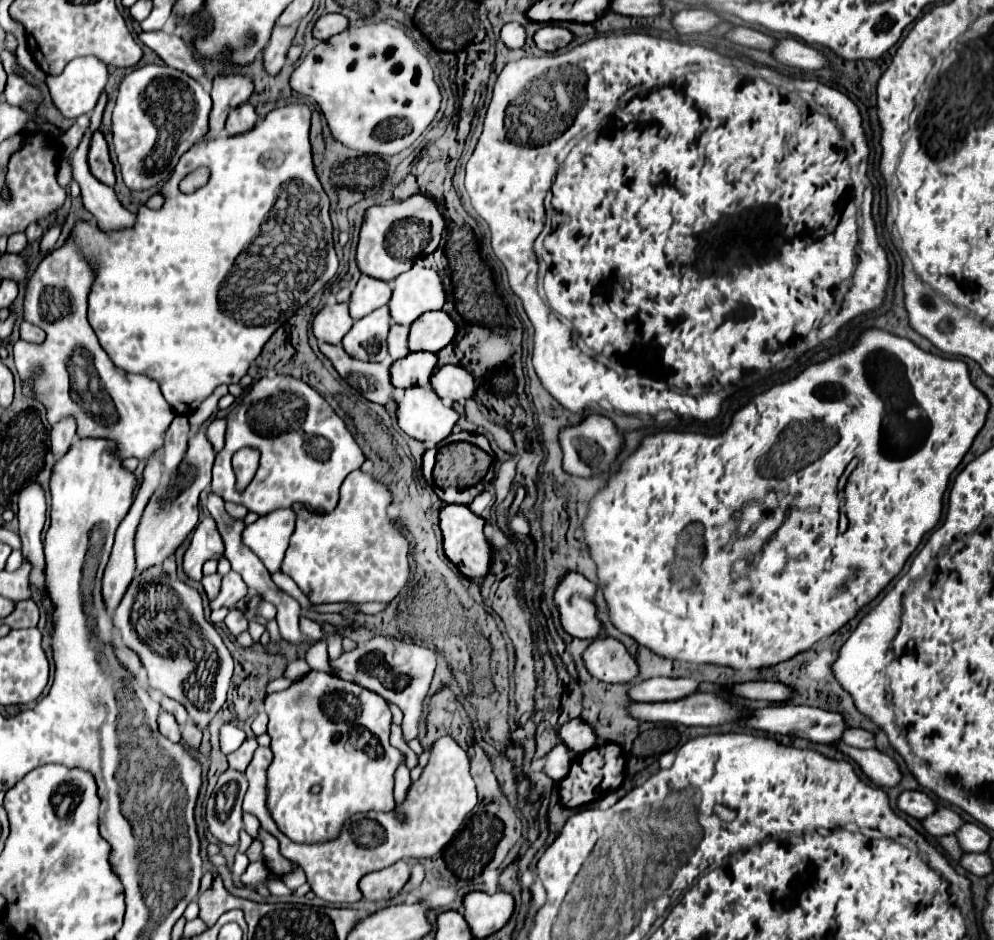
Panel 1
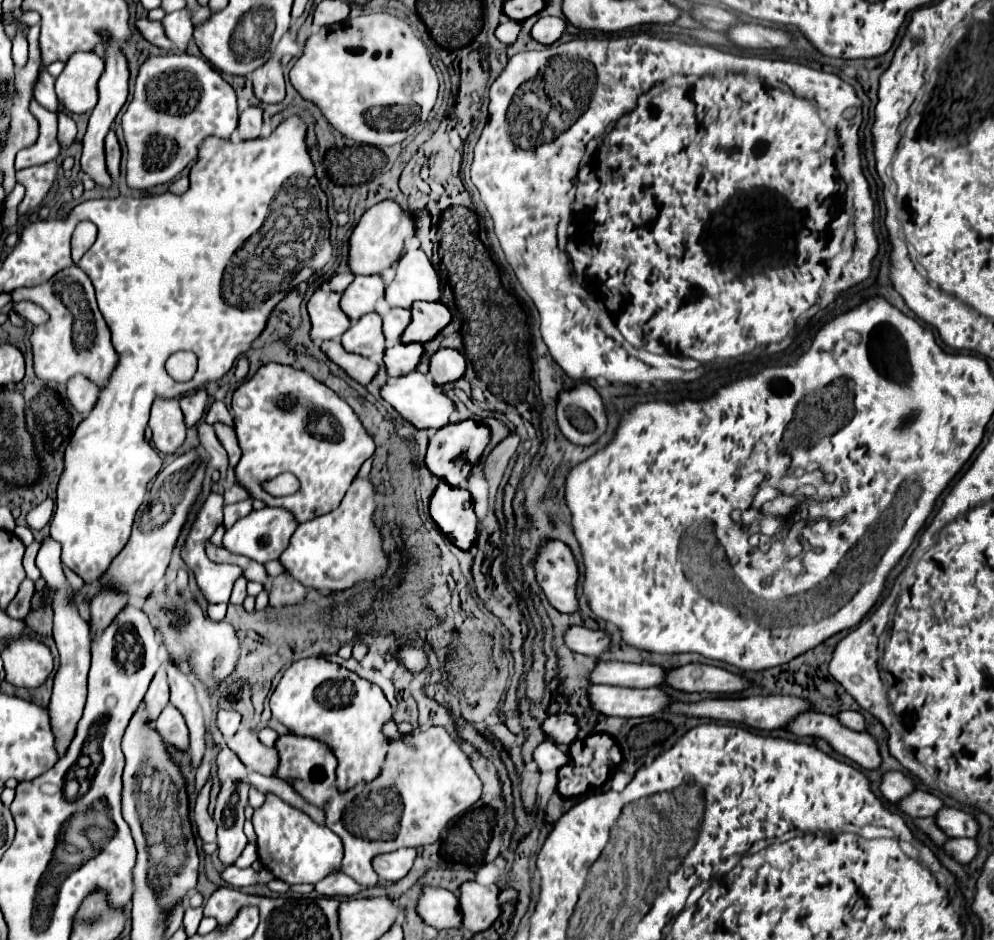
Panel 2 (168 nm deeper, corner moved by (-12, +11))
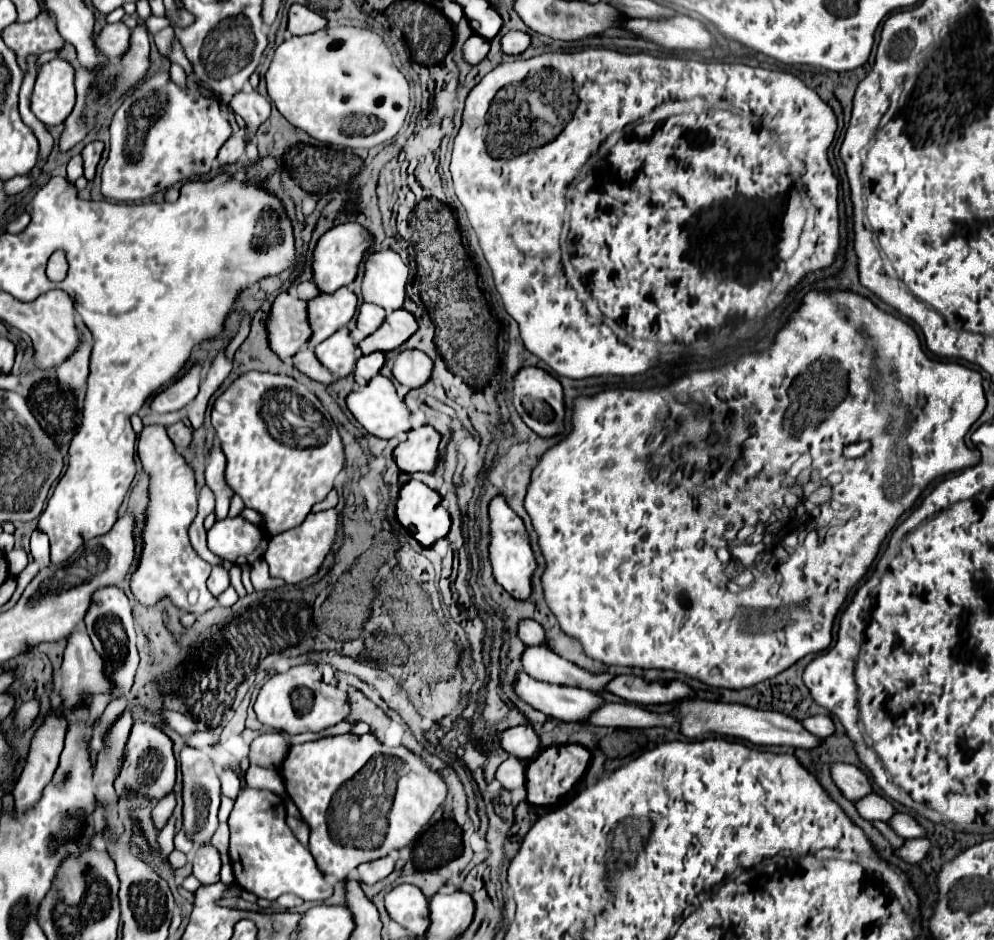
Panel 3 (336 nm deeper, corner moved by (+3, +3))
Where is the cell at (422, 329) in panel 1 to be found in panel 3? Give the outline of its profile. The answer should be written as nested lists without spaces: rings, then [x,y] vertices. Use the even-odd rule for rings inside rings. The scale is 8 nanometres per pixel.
[[[397,309],[385,317],[377,331],[373,331],[359,343],[359,349],[363,351],[363,355],[369,355],[373,351],[393,351],[401,343],[405,343],[415,331],[415,317],[405,309]]]

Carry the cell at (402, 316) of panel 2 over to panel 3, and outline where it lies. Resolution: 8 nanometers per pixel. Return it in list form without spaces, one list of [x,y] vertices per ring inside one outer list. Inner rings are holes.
[[[361,303],[359,307],[359,315],[357,315],[357,333],[361,337],[353,337],[355,343],[359,343],[369,333],[373,333],[377,329],[377,325],[381,325],[381,321],[385,319],[385,309],[381,309],[375,303]]]

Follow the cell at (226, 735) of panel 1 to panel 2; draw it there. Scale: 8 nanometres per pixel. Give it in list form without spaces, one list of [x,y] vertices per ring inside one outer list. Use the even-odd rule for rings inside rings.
[[[232,709],[218,711],[218,727],[226,739],[230,739],[230,737],[234,737],[234,733],[238,733],[240,723],[242,723],[242,715],[238,711],[232,711]]]

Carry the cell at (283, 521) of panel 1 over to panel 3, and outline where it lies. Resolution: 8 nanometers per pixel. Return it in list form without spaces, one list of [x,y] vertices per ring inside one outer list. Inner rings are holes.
[[[227,517],[215,521],[207,531],[209,549],[235,565],[251,565],[257,557],[263,557],[269,537],[257,525],[249,523],[243,517]]]

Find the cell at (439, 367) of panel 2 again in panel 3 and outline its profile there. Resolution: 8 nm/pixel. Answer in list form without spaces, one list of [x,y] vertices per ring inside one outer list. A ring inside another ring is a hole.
[[[401,351],[393,363],[393,377],[407,385],[409,389],[417,389],[431,379],[433,361],[423,351]]]

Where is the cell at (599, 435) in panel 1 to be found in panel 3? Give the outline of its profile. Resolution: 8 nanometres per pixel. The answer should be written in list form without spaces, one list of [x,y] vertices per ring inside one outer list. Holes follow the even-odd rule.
[[[521,367],[513,377],[513,393],[511,401],[519,417],[525,421],[529,429],[533,429],[541,437],[551,437],[563,429],[563,389],[561,383],[539,367]]]

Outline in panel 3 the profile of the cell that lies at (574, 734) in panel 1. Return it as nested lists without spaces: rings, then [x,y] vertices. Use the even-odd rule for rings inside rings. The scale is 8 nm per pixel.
[[[529,725],[509,727],[501,733],[497,733],[497,743],[503,751],[507,751],[509,755],[515,755],[521,761],[533,759],[539,751],[537,733],[533,733],[533,729],[529,729]]]

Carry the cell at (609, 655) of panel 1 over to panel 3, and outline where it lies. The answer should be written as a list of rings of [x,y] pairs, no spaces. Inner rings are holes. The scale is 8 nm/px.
[[[521,619],[517,625],[517,635],[525,645],[545,645],[545,631],[539,623],[531,621],[531,619]]]

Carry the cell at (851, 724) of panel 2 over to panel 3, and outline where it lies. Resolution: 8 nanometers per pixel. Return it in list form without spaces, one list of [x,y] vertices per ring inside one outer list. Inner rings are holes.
[[[813,715],[813,717],[807,717],[807,719],[801,721],[801,725],[803,725],[811,735],[821,737],[821,739],[833,735],[833,731],[835,731],[835,725],[833,725],[831,717],[827,717],[827,715]]]

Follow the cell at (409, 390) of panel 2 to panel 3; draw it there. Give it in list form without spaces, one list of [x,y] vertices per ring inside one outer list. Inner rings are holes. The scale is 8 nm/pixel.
[[[375,375],[365,387],[359,387],[357,391],[349,393],[347,399],[347,409],[351,411],[351,415],[357,419],[357,423],[371,435],[379,437],[379,439],[391,439],[399,433],[405,433],[411,429],[409,425],[409,411],[403,403],[403,399],[397,395],[393,383],[383,377],[383,375]]]

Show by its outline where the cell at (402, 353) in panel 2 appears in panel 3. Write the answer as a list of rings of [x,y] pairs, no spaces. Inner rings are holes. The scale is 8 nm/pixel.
[[[375,351],[371,355],[359,357],[357,363],[355,363],[355,369],[353,369],[355,383],[357,385],[365,385],[365,381],[369,381],[369,377],[375,377],[379,373],[379,369],[383,367],[383,363],[385,363],[385,357],[379,351]]]

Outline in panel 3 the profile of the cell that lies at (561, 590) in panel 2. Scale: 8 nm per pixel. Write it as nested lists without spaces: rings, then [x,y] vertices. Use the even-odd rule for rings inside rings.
[[[495,495],[489,501],[489,561],[493,565],[495,581],[511,593],[515,599],[527,599],[531,593],[531,575],[535,571],[535,557],[529,547],[529,535],[521,517],[509,509],[503,495]]]

